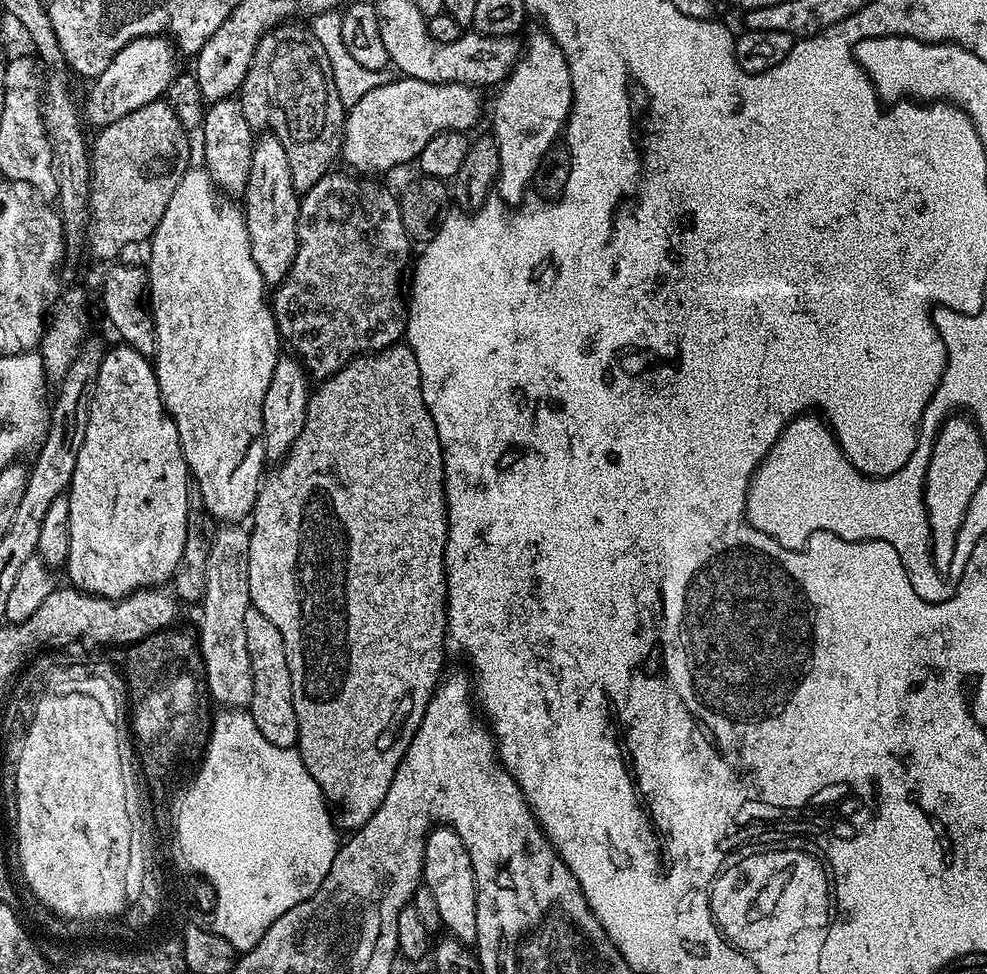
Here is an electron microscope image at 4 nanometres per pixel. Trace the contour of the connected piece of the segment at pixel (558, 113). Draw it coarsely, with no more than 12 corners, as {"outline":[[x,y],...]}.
{"outline":[[532,32],[490,100],[499,199],[525,199],[572,111],[570,70]]}

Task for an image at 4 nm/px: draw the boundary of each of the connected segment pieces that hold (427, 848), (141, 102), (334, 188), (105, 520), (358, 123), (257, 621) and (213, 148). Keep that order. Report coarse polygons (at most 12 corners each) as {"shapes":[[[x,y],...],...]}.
{"shapes":[[[453,828],[424,840],[422,884],[443,931],[475,945],[474,870]],[[140,36],[91,81],[83,119],[99,130],[161,99],[173,45]],[[324,176],[271,297],[313,381],[406,332],[397,193]],[[104,352],[70,502],[71,587],[169,583],[180,435],[149,357]],[[389,79],[347,109],[356,174],[415,161],[440,132],[471,133],[465,84]],[[246,610],[250,711],[266,742],[296,748],[298,718],[278,626]],[[239,99],[205,107],[202,167],[225,197],[250,178],[254,130]]]}

